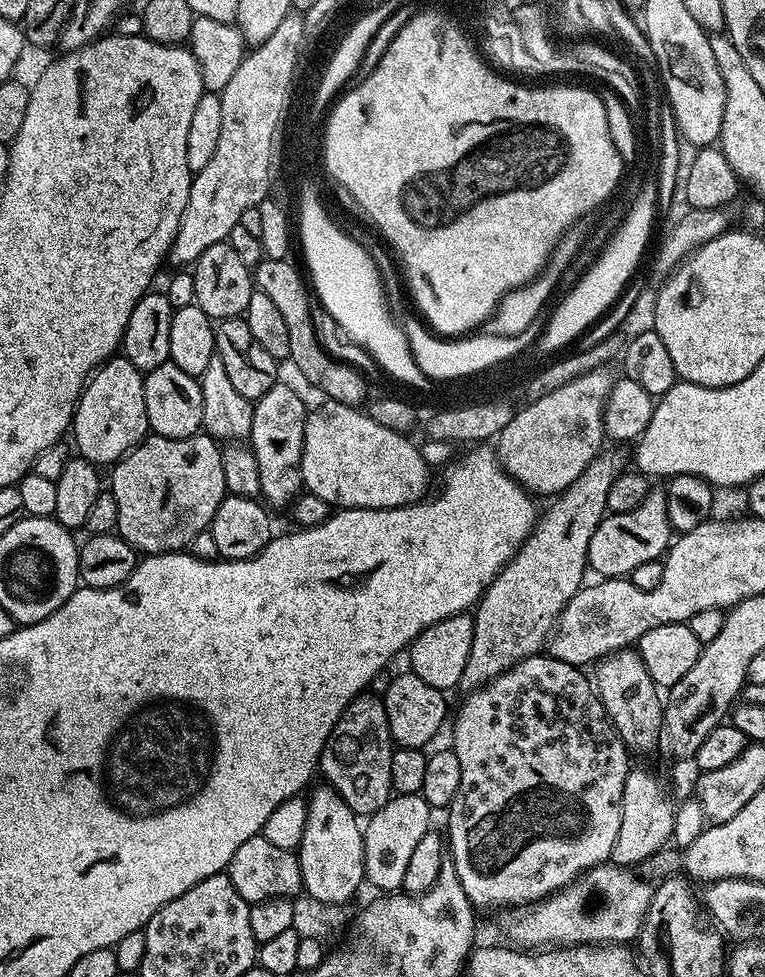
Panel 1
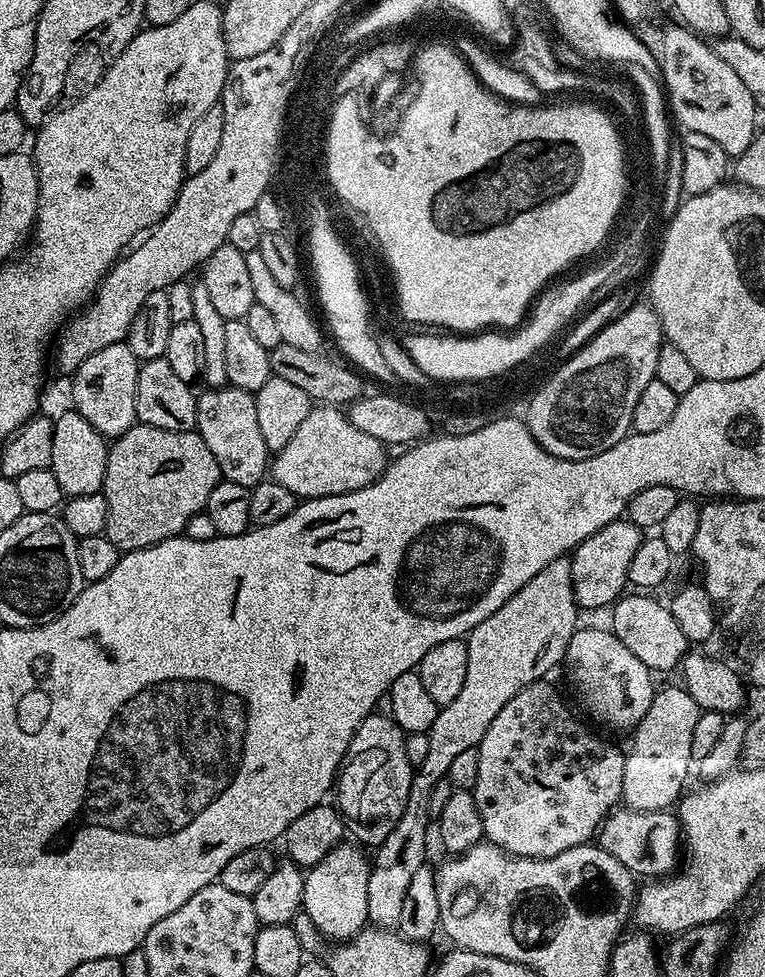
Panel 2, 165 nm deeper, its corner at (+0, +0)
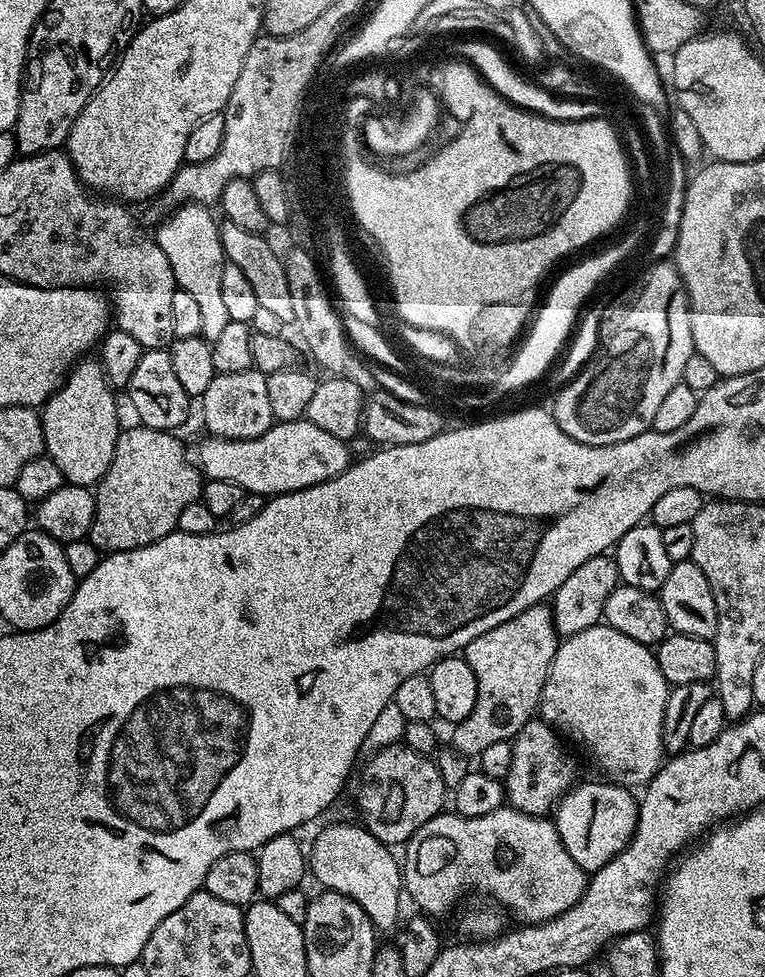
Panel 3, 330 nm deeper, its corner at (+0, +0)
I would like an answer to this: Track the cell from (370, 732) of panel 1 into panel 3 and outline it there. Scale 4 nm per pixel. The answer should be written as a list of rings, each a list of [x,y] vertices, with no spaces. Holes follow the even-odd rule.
[[[400,742],[377,748],[369,756],[372,757],[365,762],[360,772],[360,785],[356,788],[359,819],[363,827],[384,844],[397,846],[403,840],[411,841],[416,829],[445,811],[446,789],[442,774],[429,757],[405,748]]]

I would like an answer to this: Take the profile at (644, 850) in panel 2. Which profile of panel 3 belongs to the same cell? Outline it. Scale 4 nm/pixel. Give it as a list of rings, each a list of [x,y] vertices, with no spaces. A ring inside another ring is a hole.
[[[608,780],[601,781],[573,785],[554,810],[560,841],[574,862],[588,874],[601,869],[626,847],[636,832],[639,812],[637,797],[631,789]]]

